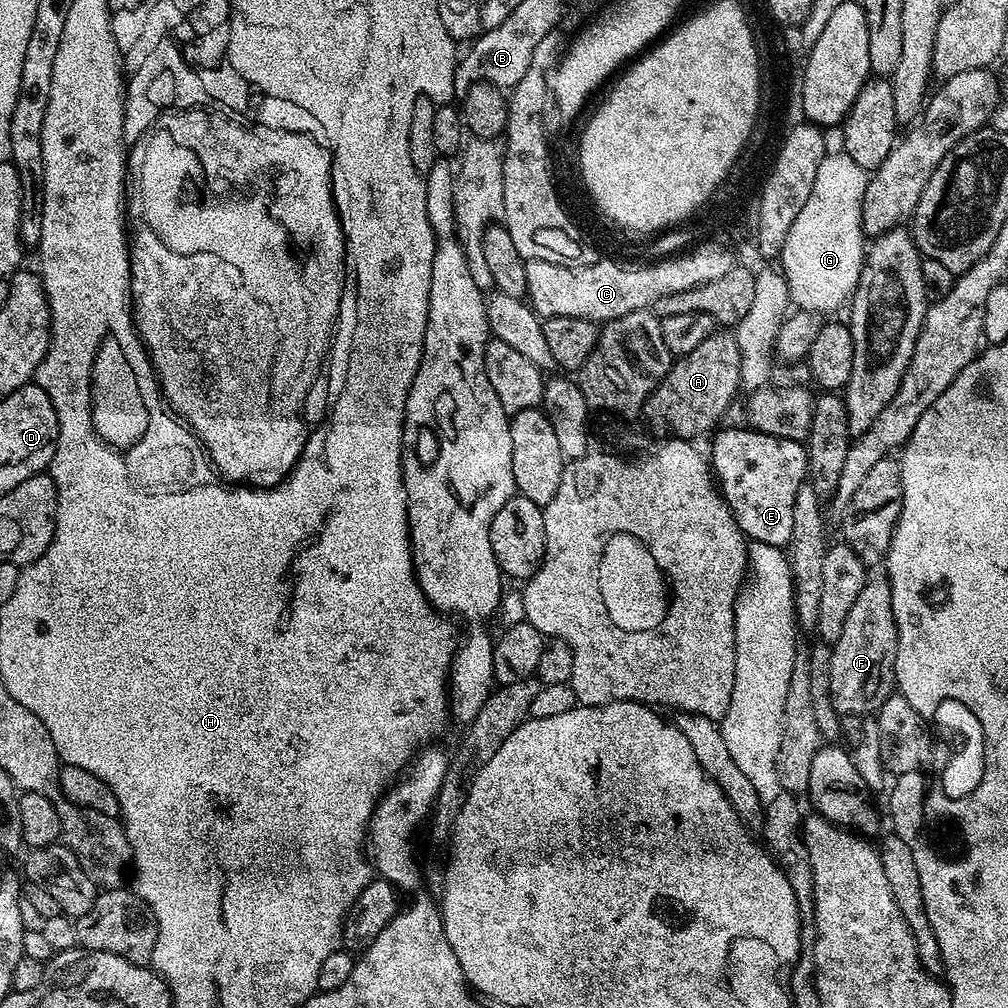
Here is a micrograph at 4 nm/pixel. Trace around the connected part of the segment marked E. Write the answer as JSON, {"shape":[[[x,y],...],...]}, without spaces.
{"shape":[[[751,426],[743,427],[721,427],[711,437],[710,467],[745,537],[757,544],[784,548],[794,534],[794,498],[798,498],[798,490],[808,480],[807,447],[798,440],[771,436]]]}

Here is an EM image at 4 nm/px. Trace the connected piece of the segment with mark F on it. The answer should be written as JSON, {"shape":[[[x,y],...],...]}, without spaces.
{"shape":[[[870,578],[862,586],[842,634],[831,645],[830,692],[833,706],[844,716],[863,717],[879,710],[896,688],[896,642],[899,640],[892,609],[892,587],[887,579]]]}

